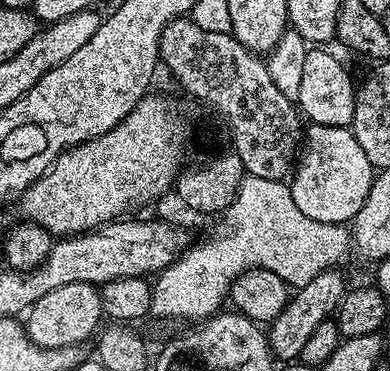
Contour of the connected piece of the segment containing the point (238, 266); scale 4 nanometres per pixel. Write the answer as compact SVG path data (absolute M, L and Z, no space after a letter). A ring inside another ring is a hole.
M245 175L234 202L224 209L220 220L205 240L193 243L152 284L151 315L160 320L203 321L221 311L232 284L251 268L274 270L293 289L300 289L319 272L329 271L353 251L352 233L343 223L315 221L294 204L284 180L271 181Z

